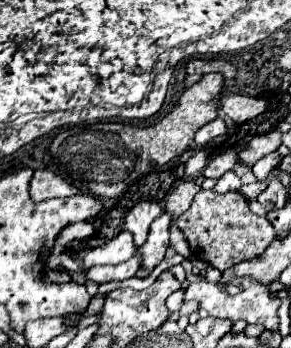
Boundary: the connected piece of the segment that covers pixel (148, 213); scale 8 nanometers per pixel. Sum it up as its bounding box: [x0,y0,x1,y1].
[125,200,163,246]

